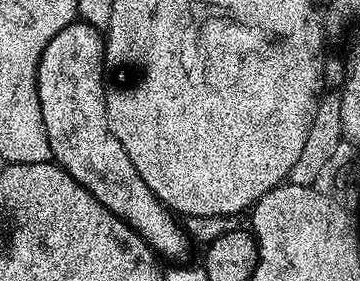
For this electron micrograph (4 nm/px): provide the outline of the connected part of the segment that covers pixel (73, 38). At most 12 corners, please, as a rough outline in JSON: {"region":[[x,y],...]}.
{"region":[[101,31],[46,44],[36,88],[52,158],[161,259],[189,235],[106,112]]}

